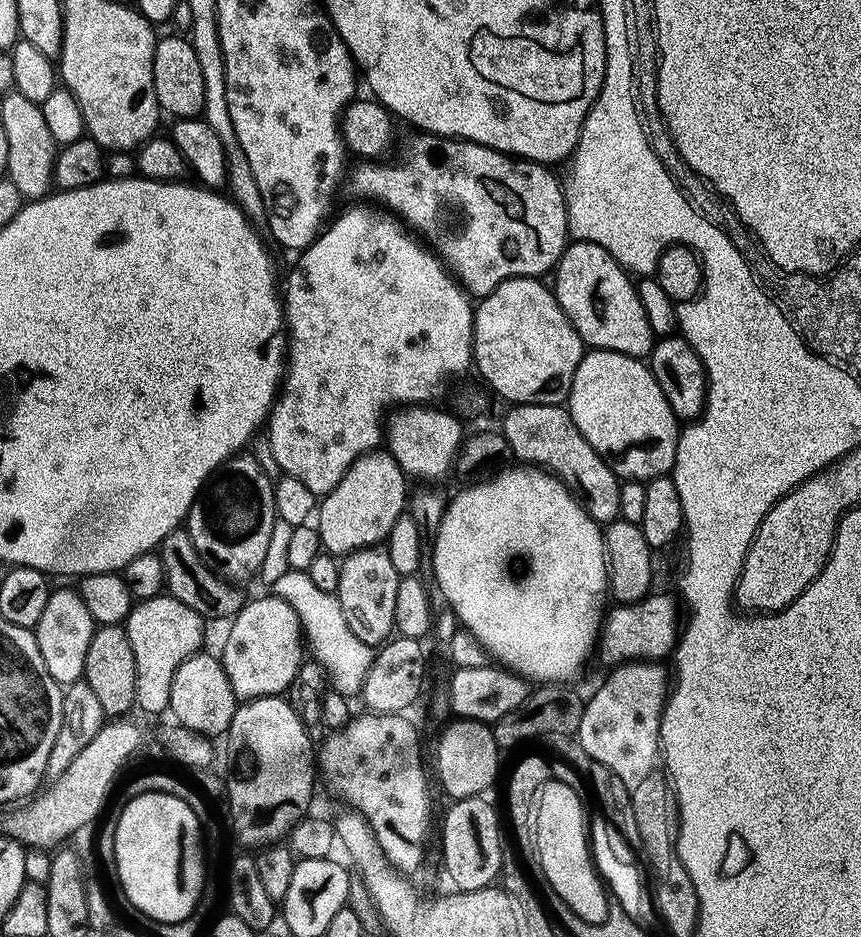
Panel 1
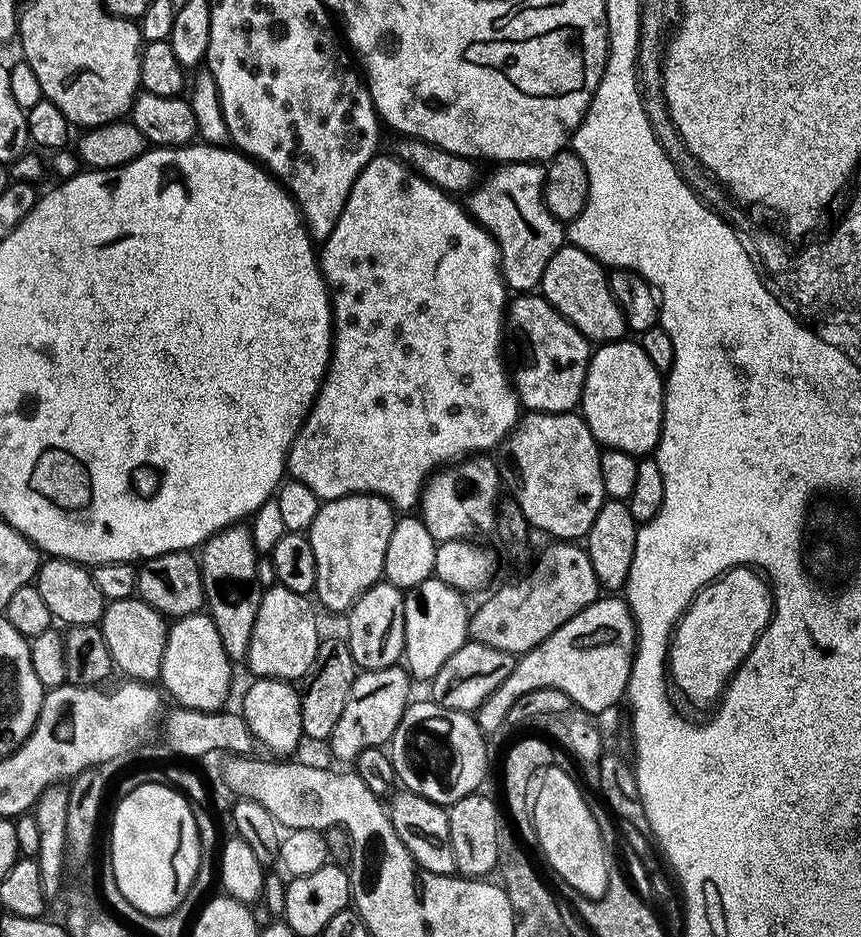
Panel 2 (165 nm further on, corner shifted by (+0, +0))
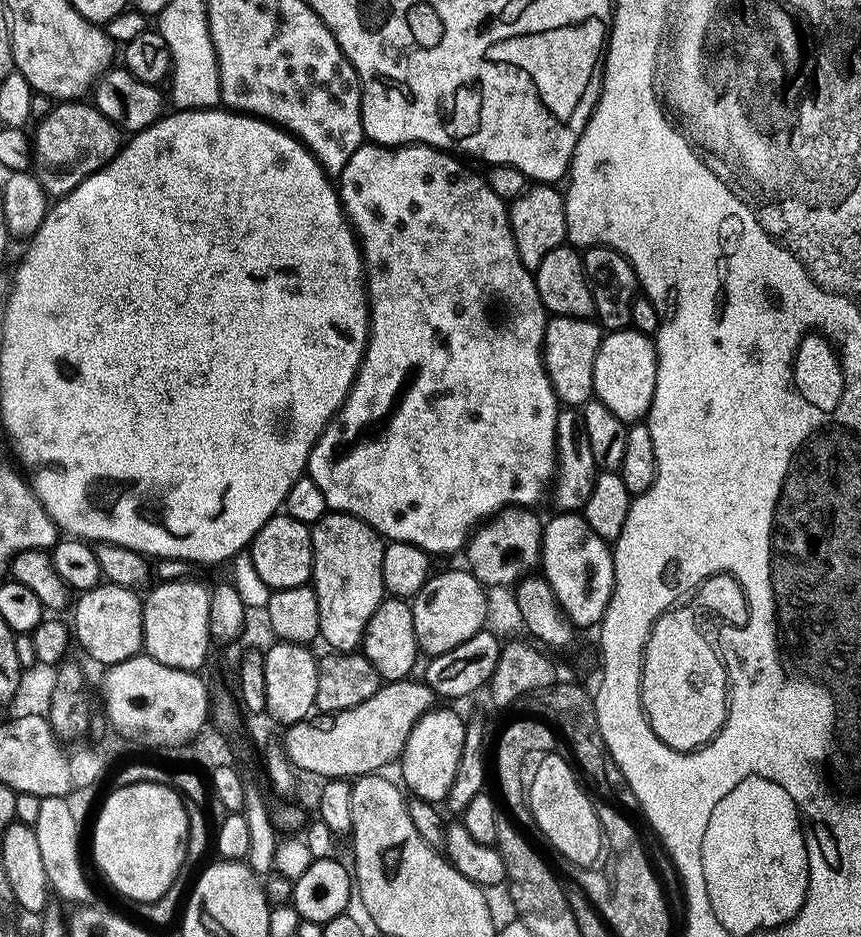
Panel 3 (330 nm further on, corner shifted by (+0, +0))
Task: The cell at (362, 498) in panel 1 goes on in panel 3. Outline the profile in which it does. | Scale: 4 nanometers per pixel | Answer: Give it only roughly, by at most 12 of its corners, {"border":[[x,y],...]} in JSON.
{"border":[[329,510],[311,525],[319,639],[355,653],[386,598],[385,541]]}

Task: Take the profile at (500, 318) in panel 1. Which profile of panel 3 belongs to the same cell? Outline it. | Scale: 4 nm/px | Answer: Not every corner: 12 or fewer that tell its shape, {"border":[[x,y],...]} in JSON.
{"border":[[552,316],[544,365],[561,405],[593,399],[595,319]]}

